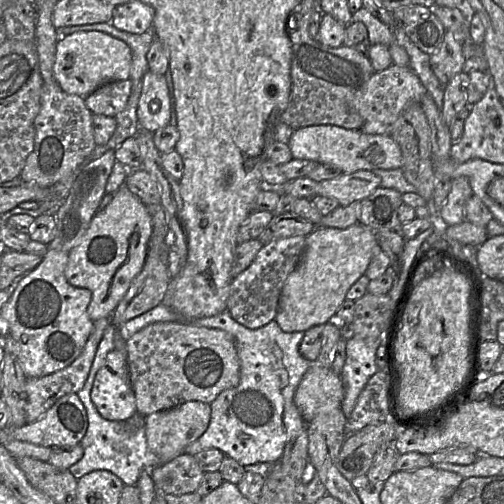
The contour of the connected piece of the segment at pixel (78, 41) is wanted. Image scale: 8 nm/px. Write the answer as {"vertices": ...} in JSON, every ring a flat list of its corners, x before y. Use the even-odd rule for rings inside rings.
{"vertices":[[79,31,57,41,53,73,63,91,84,98,105,83,129,79,131,61,131,50,123,41,100,31]]}

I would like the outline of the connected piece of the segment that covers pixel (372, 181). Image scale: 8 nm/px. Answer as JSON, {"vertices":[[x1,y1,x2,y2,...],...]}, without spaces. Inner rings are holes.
{"vertices":[[371,170,342,173,333,179,318,182,314,195,334,198,339,205,358,203,381,186,381,179]]}

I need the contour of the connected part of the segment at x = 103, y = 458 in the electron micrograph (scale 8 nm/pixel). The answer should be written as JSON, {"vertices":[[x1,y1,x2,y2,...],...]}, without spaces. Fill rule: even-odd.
{"vertices":[[110,324,104,331,101,341,83,387,76,393,83,403,88,419,87,431,80,441,83,448,82,458,70,466,69,472,78,480,82,476,94,470,107,470,116,475,124,485,136,485,140,474,145,469,151,469,155,463,154,455,148,448,145,436,145,428,140,428,135,433,128,433,123,422,106,420,98,413,90,396,91,388,98,370,103,365,107,354,114,349,115,327]]}

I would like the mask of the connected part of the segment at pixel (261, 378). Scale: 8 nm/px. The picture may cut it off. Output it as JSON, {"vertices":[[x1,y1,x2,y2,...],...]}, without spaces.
{"vertices":[[228,310,189,323,223,330,233,336,240,361,240,380,237,386,223,391,209,404,211,419,207,430,184,453,194,456,214,448,242,466,275,463,290,440,307,426,294,403,295,391,312,364,299,352,304,332,284,332,274,320,258,329,249,329,235,321]]}

